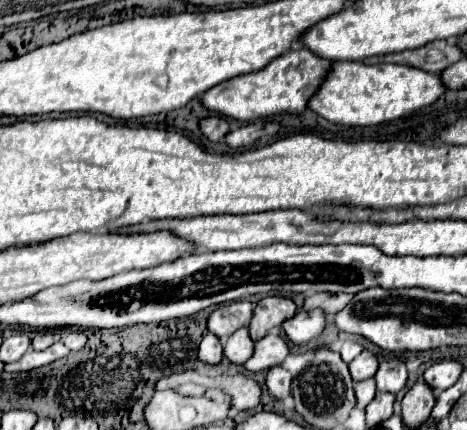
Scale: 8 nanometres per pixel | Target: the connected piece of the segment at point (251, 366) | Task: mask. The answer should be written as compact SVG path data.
M268 334L256 342L254 356L244 366L252 372L268 370L272 366L282 364L288 354L290 354L290 348L288 348L286 340L280 334Z

